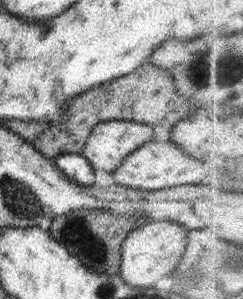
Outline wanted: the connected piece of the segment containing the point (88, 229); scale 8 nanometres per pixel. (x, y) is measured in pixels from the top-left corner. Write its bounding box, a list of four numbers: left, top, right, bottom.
[48,208,149,275]

